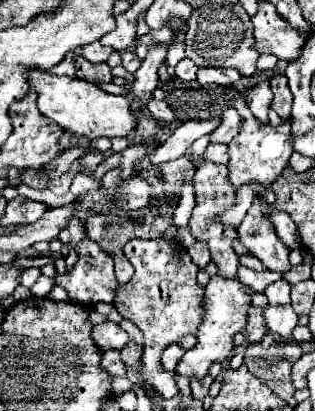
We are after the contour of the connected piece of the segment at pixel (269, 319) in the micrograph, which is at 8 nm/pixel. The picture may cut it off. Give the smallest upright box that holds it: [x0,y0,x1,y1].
[265,307,299,339]

